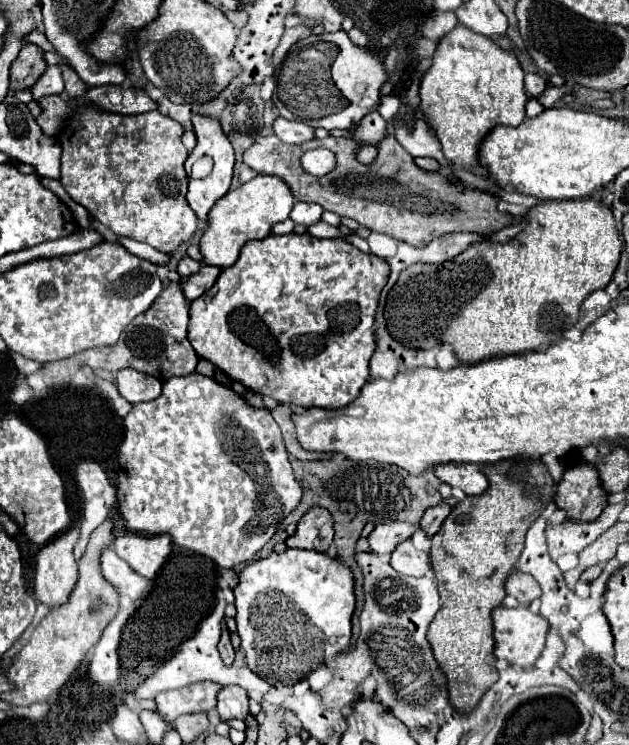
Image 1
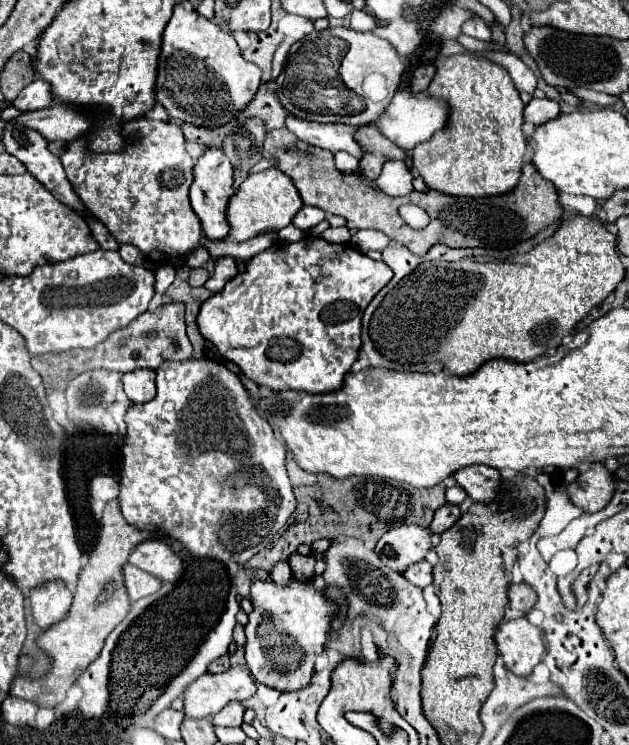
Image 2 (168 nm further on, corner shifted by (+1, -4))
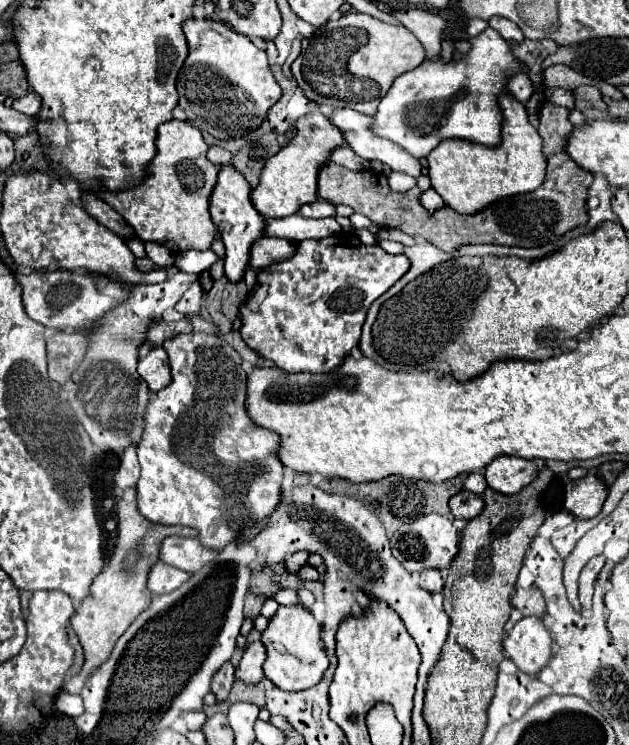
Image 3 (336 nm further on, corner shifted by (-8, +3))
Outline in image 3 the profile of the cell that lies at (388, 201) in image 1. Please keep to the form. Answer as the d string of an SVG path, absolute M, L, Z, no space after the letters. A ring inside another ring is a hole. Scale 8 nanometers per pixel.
M543 100L537 114L539 114L539 134L543 138L543 154L547 158L547 178L545 182L529 192L499 200L479 214L463 216L451 208L441 208L429 214L419 204L419 188L411 188L409 192L393 192L387 184L383 174L373 170L367 172L351 172L339 164L327 164L319 172L319 198L331 204L347 204L355 212L365 214L373 222L383 228L399 228L409 236L421 236L427 242L435 244L445 252L455 252L459 246L465 244L503 244L503 246L523 246L523 248L537 248L549 242L559 240L565 232L587 224L587 190L593 182L593 174L585 172L571 156L565 152L565 144L573 130L569 122L569 108L557 106L549 100Z

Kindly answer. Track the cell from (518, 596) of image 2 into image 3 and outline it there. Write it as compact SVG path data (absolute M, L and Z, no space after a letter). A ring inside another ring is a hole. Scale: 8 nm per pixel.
M531 586L527 590L517 590L511 598L513 608L521 610L523 616L543 616L547 606L545 606L545 598L541 594L539 588Z

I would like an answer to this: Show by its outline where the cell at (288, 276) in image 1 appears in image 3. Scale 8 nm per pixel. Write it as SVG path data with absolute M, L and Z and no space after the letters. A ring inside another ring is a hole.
M341 232L323 240L303 240L297 244L295 256L261 272L259 288L267 288L267 296L255 310L249 302L241 306L241 336L257 354L273 360L285 372L331 372L359 344L369 306L407 270L405 254L387 254L379 244L365 246L355 234Z

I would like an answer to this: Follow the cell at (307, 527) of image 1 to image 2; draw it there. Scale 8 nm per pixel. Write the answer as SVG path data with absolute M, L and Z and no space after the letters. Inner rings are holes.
M300 553L290 555L290 567L296 579L314 577L314 563L316 563L316 557L312 553L310 555L300 555Z

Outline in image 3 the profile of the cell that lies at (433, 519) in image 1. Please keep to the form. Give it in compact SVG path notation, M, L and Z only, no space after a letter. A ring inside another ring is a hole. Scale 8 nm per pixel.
M461 490L457 492L451 500L449 500L449 506L451 506L451 514L455 518L463 518L463 520L471 520L475 516L479 516L485 508L483 504L483 498L479 494L473 494L469 490Z

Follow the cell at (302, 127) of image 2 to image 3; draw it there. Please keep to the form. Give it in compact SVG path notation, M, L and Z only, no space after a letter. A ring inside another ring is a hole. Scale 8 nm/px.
M339 108L333 112L331 122L345 132L345 138L357 156L365 160L379 160L391 170L401 170L413 178L421 176L421 164L417 158L405 152L405 148L369 132L371 116L351 108Z

